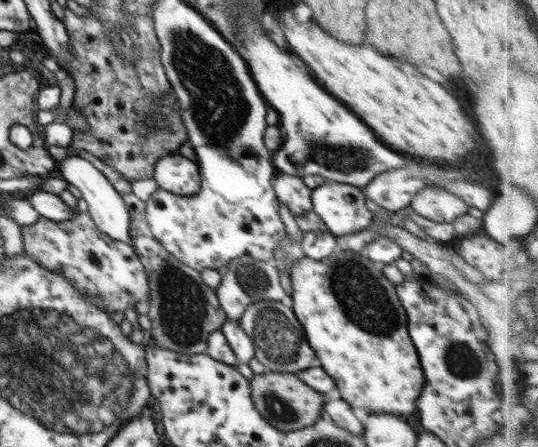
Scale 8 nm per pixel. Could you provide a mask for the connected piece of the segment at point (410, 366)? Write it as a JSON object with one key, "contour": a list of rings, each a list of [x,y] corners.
{"contour":[[[337,250],[330,257],[316,260],[304,256],[300,261],[294,263],[290,270],[290,278],[292,283],[292,299],[293,311],[297,319],[302,324],[305,331],[306,341],[315,351],[321,363],[321,367],[334,379],[340,392],[341,398],[349,403],[354,409],[362,409],[366,413],[390,413],[392,415],[406,418],[417,412],[417,399],[420,397],[424,388],[424,374],[418,357],[418,352],[412,343],[409,331],[407,330],[407,313],[402,307],[400,298],[398,297],[395,284],[384,277],[383,264],[380,262],[370,261],[364,252]]]}

